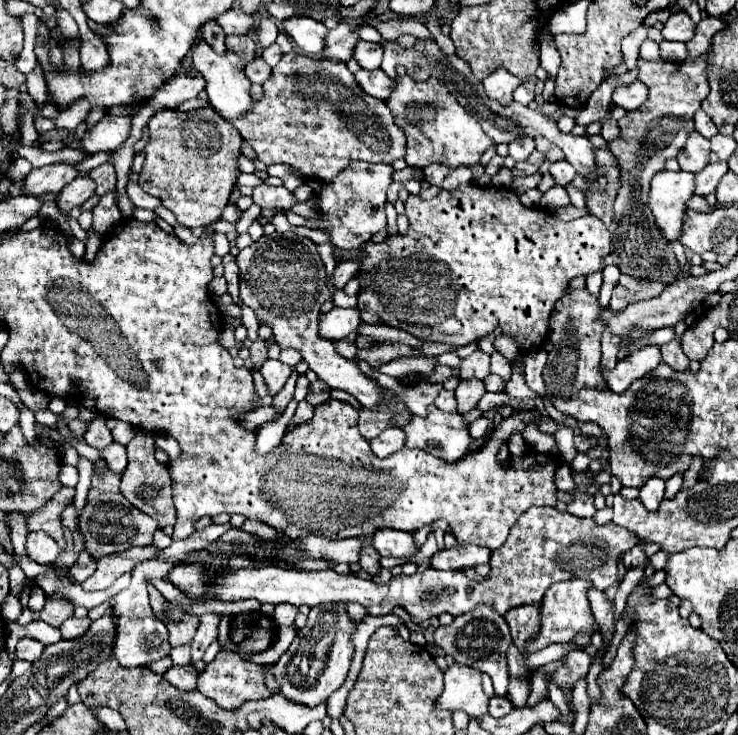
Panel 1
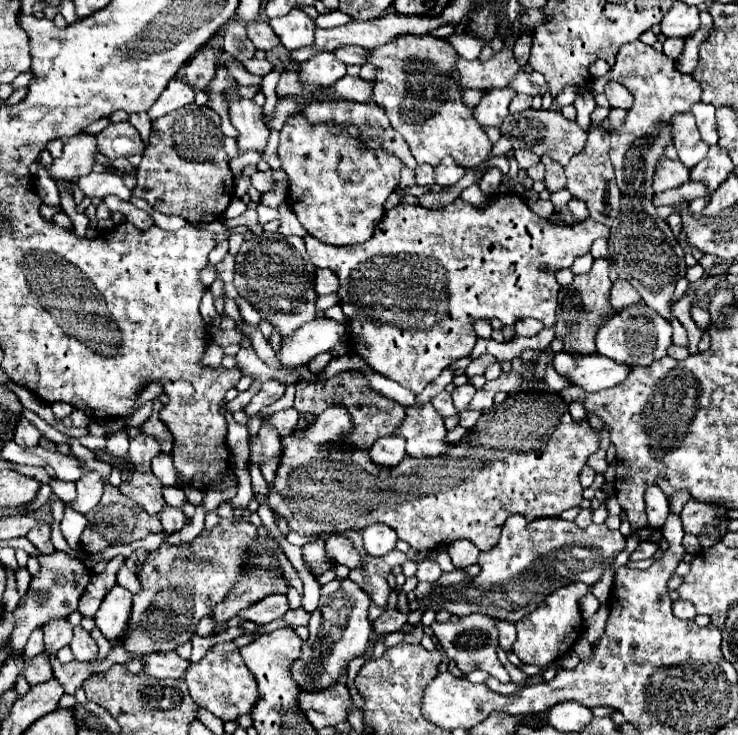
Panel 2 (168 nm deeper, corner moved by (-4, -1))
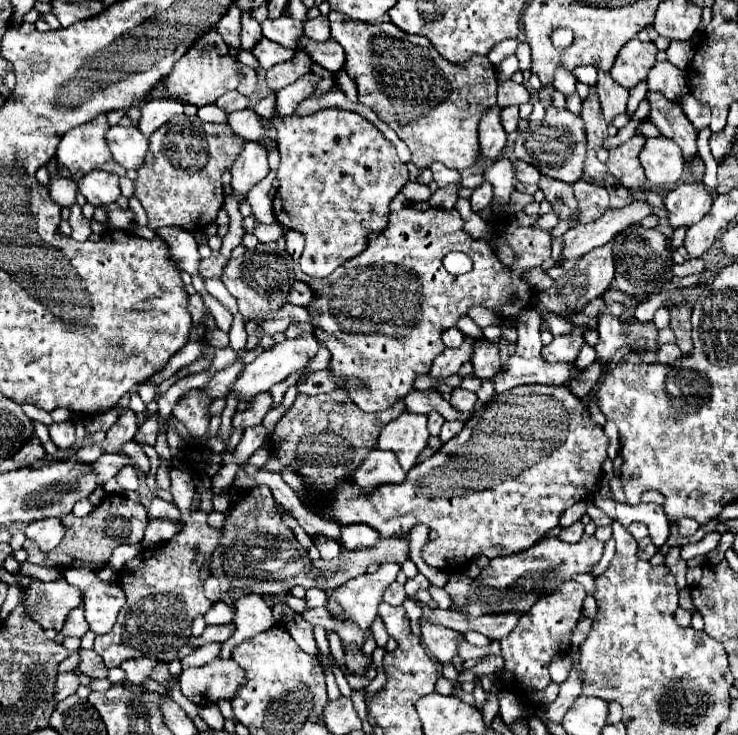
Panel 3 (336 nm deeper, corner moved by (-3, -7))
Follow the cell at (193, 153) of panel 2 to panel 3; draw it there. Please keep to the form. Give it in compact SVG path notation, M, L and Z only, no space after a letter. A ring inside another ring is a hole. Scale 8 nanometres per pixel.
M179 114L167 126L161 126L149 138L149 150L143 166L137 170L135 196L149 216L149 228L177 226L187 232L201 230L217 220L223 208L221 174L233 164L241 152L243 138L233 134L229 126L201 122L201 126L187 124L187 116Z

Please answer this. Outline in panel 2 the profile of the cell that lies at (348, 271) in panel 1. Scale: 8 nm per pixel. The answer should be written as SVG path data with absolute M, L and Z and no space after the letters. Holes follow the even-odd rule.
M318 270L314 272L314 290L318 296L334 294L338 290L338 278L334 272L328 270Z

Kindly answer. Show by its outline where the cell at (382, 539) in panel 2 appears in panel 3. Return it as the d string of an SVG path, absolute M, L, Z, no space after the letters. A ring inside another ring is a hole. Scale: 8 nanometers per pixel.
M349 524L341 528L341 542L347 550L367 550L375 546L379 534L367 524Z

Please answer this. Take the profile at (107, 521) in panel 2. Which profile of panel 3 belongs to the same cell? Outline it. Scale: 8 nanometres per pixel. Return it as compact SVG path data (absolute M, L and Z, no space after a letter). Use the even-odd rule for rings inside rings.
M109 494L85 518L77 518L73 514L63 518L63 526L65 526L63 542L55 550L51 550L49 554L41 552L39 546L33 540L25 540L23 550L29 554L27 560L33 562L33 564L41 564L41 566L57 566L59 564L63 568L83 566L83 568L89 568L89 570L99 570L109 562L109 556L117 546L139 544L143 540L147 522L149 522L147 510L141 502L133 502L133 500L123 498L119 494L113 494L113 496Z

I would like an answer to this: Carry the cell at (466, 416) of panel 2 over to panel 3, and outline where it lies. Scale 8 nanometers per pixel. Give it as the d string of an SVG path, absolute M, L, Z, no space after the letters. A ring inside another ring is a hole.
M455 420L455 422L445 422L443 424L443 428L441 428L441 432L439 432L439 438L443 440L443 442L447 442L447 440L451 440L453 436L457 436L461 430L463 430L463 422L459 422L459 420Z

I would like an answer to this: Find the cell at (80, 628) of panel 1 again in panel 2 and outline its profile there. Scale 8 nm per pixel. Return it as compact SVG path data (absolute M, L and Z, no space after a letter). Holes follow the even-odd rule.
M82 626L74 628L74 638L70 642L70 648L78 662L94 662L98 658L98 646Z

